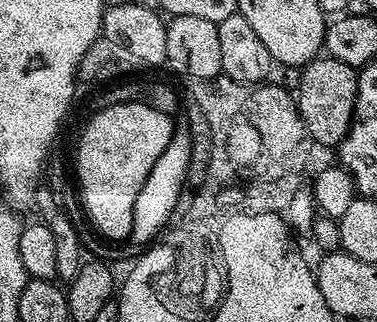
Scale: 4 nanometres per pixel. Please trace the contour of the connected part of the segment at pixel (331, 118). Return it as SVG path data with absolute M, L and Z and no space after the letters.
M323 54L303 65L298 76L297 103L301 118L307 127L307 135L316 145L337 146L347 137L353 122L357 102L358 71L345 62L337 62L337 58Z

